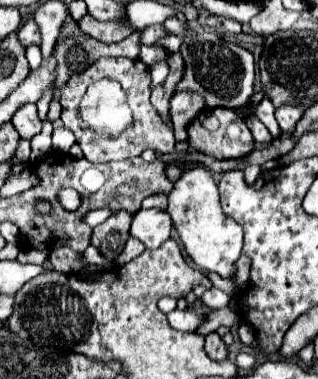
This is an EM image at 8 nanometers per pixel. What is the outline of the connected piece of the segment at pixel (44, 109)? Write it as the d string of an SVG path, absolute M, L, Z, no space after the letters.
M47 89L43 96L40 98L40 100L36 103L37 110L38 110L38 116L42 121L48 120L47 113L49 109L49 104L53 97L53 91L50 89Z

